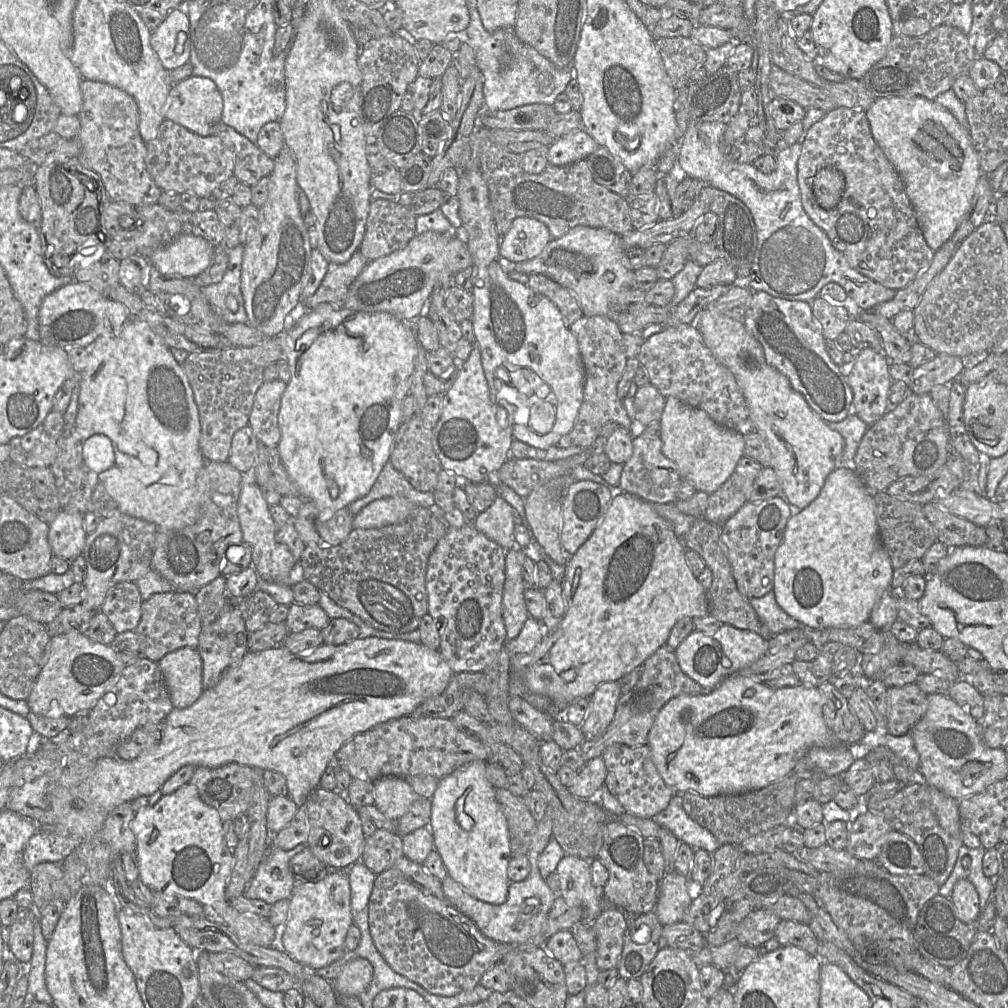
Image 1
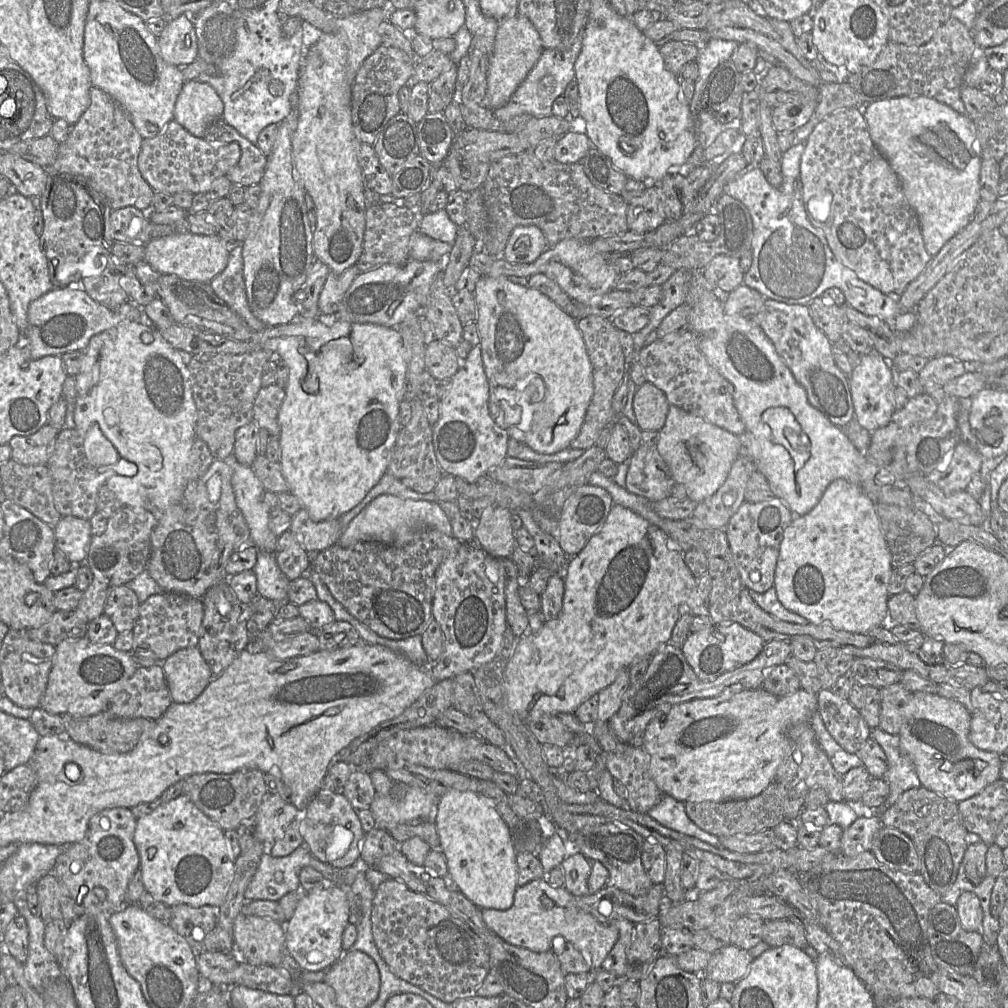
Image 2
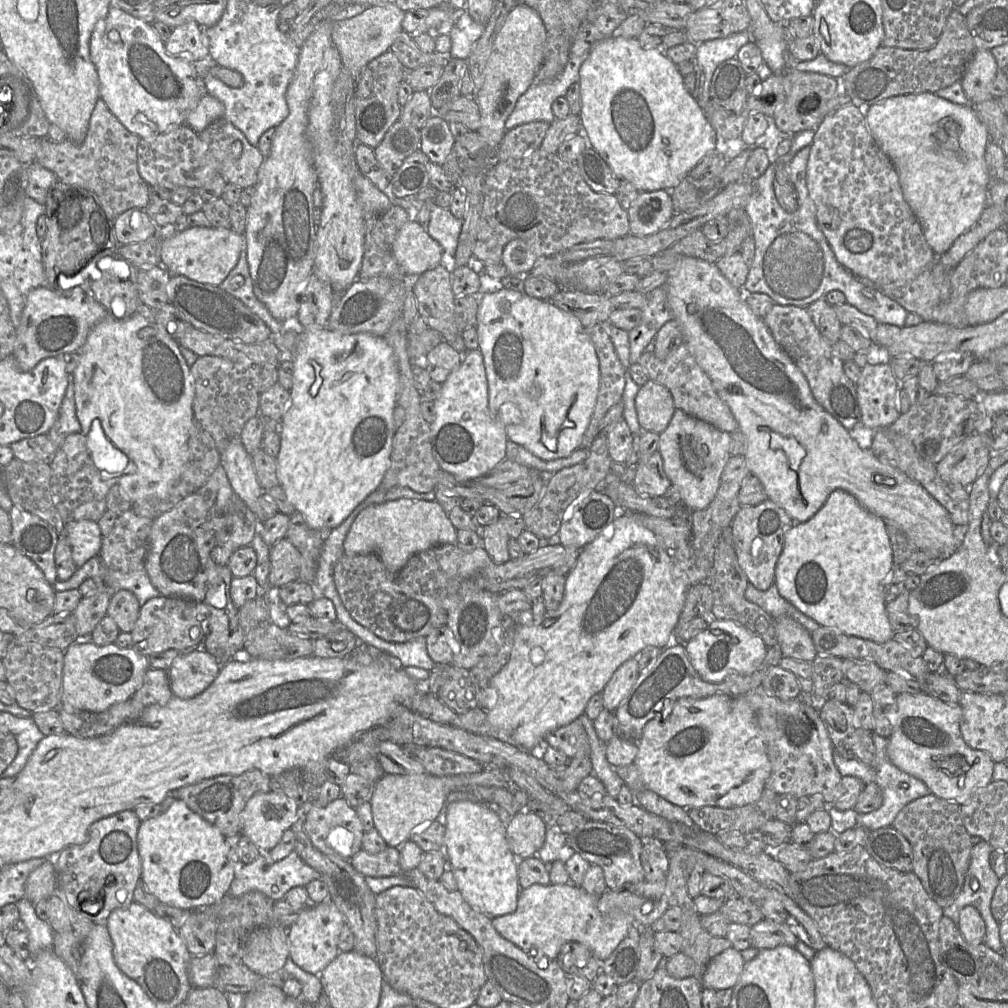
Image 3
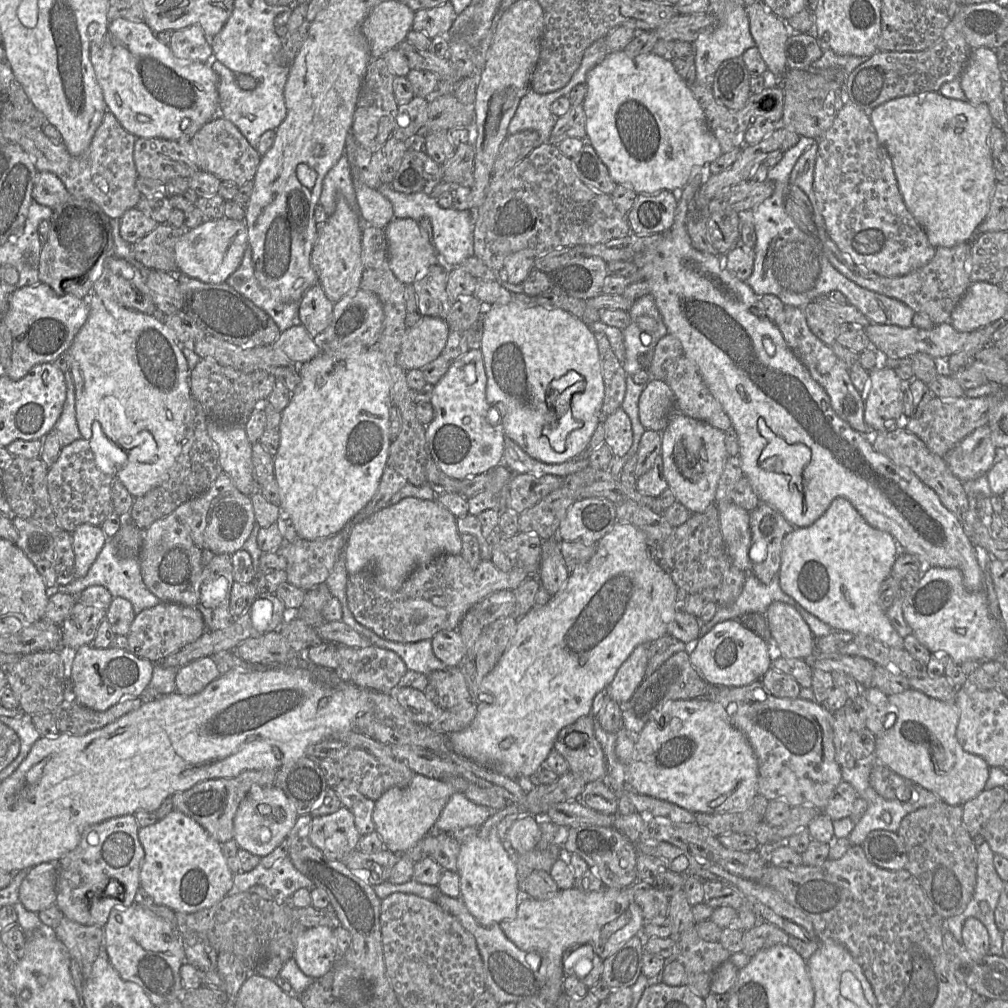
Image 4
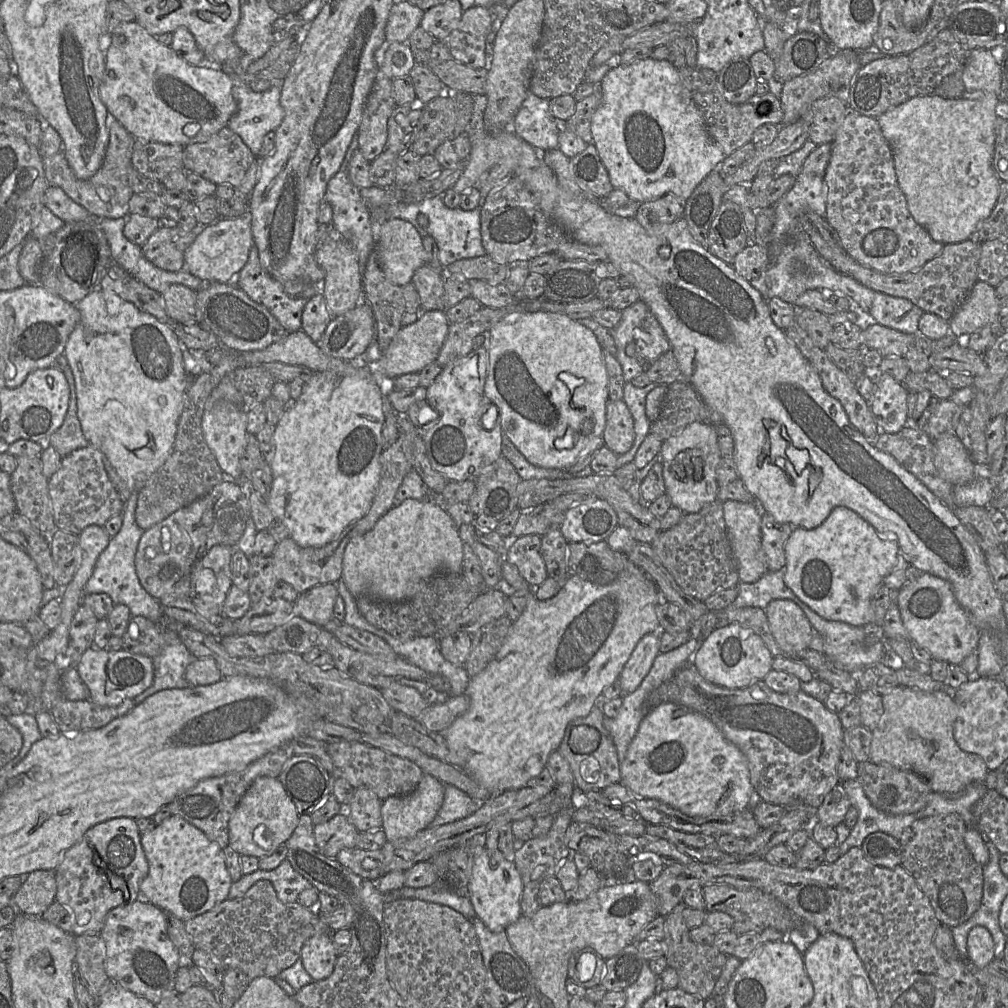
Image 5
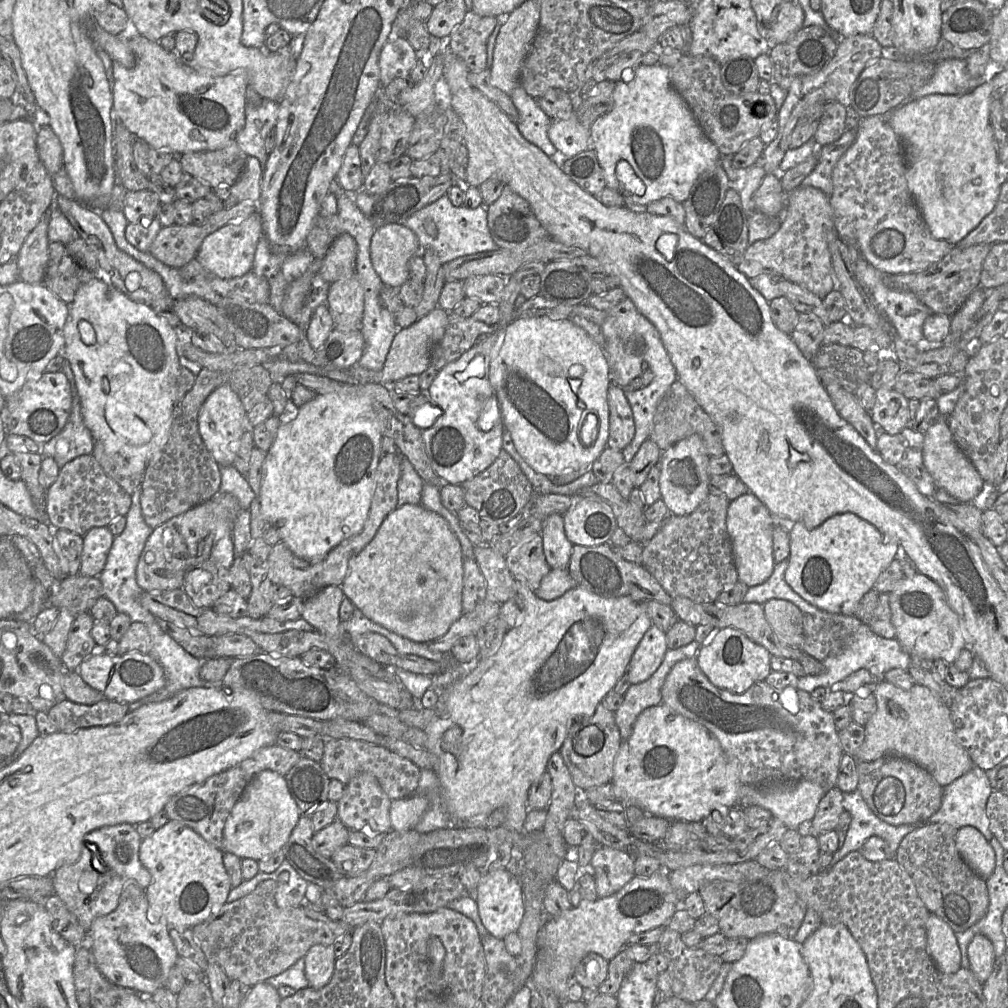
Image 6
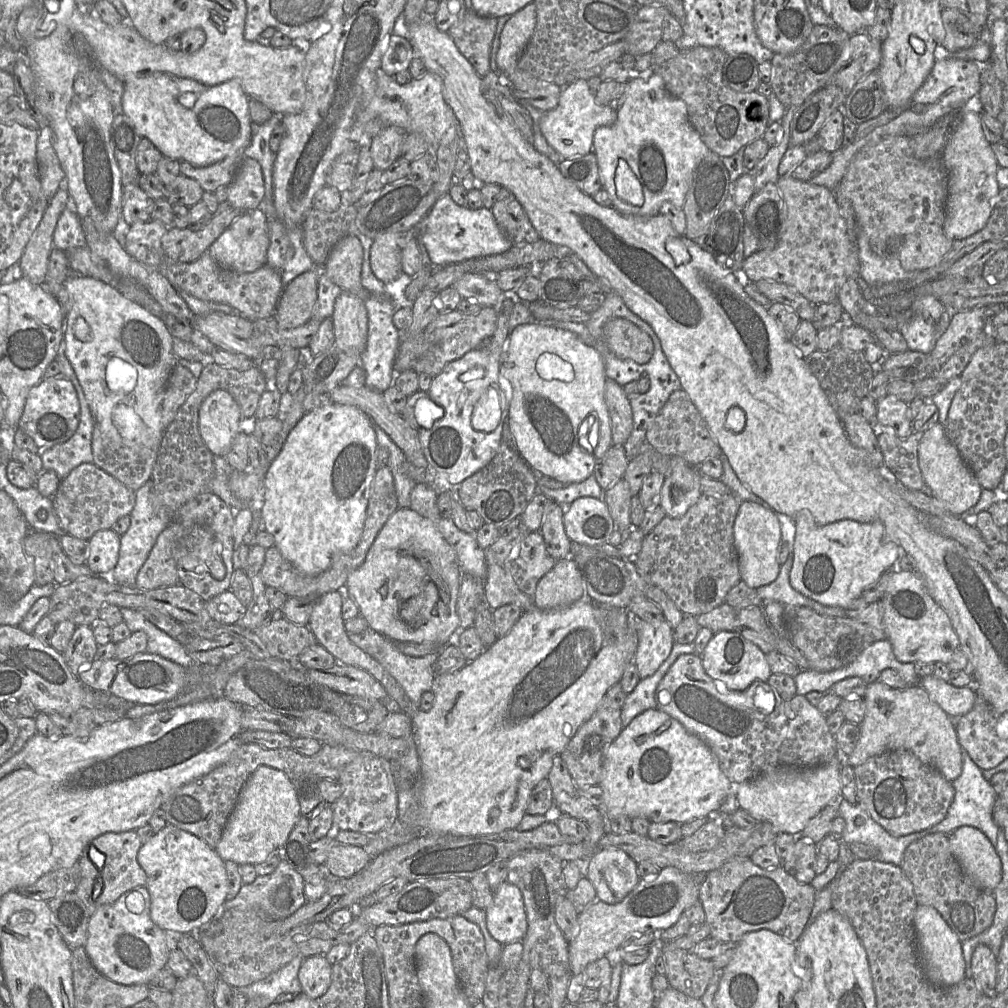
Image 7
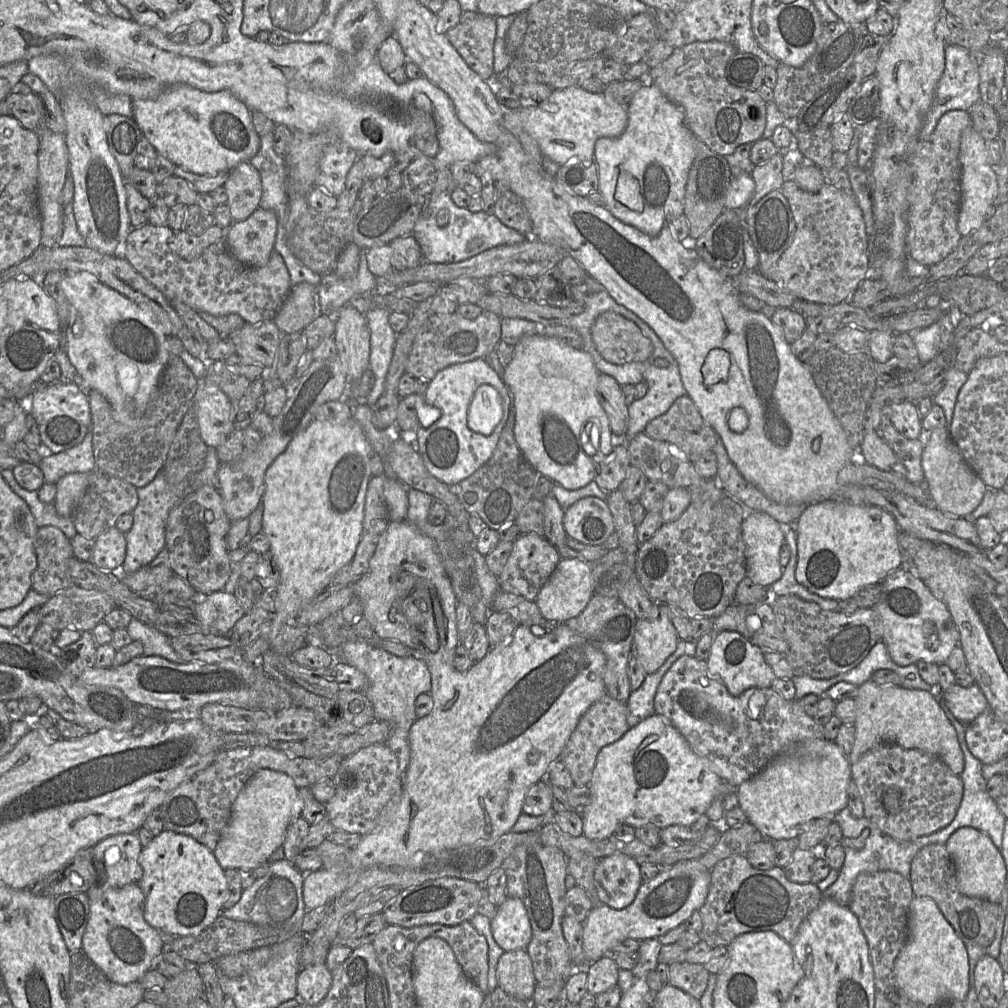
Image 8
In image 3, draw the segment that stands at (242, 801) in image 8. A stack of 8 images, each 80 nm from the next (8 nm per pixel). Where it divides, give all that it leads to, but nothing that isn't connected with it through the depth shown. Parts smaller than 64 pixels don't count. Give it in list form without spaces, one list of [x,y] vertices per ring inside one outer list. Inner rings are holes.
[[[270,790],[267,793],[258,792],[247,801],[241,812],[241,834],[248,837],[261,852],[269,852],[280,842],[284,832],[291,828],[291,826],[297,821],[298,817],[298,805],[288,798],[283,791]]]

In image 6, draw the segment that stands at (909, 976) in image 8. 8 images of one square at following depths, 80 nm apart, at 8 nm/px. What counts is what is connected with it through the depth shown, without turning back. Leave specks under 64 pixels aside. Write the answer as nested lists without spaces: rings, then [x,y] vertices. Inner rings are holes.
[[[935,914],[926,922],[927,950],[939,971],[953,974],[961,968],[961,952],[956,933]]]

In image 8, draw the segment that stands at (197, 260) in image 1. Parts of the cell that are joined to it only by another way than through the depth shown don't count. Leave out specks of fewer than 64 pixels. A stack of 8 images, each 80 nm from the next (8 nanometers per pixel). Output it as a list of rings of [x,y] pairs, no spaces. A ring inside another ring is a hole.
[[[258,207],[247,219],[233,222],[224,237],[236,261],[248,267],[262,267],[274,251],[276,234],[276,214]]]

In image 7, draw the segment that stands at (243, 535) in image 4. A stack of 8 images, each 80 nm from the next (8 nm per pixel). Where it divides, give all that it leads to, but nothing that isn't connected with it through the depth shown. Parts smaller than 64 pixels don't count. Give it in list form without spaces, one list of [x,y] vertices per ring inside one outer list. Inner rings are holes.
[[[177,522],[170,524],[160,533],[155,545],[136,578],[136,587],[145,590],[166,588],[179,584],[178,562],[187,554],[193,554],[202,560],[209,568],[211,575],[222,580],[226,568],[221,558],[221,544],[216,540],[212,531],[205,527],[185,529]]]

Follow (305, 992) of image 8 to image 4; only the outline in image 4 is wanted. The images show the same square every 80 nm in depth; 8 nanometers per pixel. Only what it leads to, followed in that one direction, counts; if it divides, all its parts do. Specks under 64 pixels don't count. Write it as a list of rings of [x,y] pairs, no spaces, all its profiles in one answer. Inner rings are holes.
[[[328,926],[303,930],[297,938],[293,959],[307,976],[324,976],[338,959],[334,930]]]

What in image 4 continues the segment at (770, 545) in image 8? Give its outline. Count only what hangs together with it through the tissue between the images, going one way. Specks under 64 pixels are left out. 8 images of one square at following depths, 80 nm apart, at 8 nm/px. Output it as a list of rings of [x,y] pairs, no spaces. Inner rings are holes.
[[[720,502],[717,507],[721,532],[732,564],[743,572],[751,573],[749,512],[733,502]]]

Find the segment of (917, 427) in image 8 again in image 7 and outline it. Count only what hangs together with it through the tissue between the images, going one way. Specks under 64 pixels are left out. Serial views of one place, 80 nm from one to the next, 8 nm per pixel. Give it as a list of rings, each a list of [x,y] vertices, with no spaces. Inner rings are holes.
[[[886,395],[877,402],[874,424],[879,429],[892,428],[901,438],[906,438],[914,432],[909,404],[893,395]]]

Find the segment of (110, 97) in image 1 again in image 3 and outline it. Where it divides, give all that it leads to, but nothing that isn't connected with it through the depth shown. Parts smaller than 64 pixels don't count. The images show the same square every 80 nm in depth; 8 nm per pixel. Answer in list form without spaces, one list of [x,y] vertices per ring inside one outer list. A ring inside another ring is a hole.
[[[99,98],[82,144],[75,145],[68,139],[54,143],[48,138],[42,138],[35,161],[52,171],[59,181],[95,193],[102,202],[111,207],[116,218],[132,208],[144,210],[150,203],[149,185],[138,172],[139,141],[140,138],[129,132]]]

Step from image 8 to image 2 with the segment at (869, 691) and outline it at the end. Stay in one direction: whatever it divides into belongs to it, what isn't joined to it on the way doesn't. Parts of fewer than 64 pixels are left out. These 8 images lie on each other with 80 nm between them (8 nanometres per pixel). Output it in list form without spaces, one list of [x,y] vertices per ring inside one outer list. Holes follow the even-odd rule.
[[[915,692],[904,708],[904,721],[898,734],[901,751],[914,764],[921,786],[956,803],[980,793],[1000,778],[1003,756],[976,748],[969,740],[971,713],[959,702],[935,693]]]

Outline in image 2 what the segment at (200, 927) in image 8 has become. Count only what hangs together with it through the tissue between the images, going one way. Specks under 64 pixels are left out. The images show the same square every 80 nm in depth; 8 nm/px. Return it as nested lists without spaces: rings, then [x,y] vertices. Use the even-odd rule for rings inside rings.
[[[185,795],[162,803],[150,814],[137,819],[133,838],[140,857],[141,878],[145,890],[163,904],[176,906],[186,904],[192,907],[220,907],[229,890],[235,872],[235,860],[228,849],[224,830]]]

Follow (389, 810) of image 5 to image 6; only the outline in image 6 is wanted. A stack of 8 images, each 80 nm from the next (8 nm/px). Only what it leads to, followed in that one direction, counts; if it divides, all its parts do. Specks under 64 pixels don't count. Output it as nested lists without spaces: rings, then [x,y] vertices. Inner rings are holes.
[[[418,793],[403,799],[392,800],[389,811],[391,830],[413,830],[429,805],[428,798]]]

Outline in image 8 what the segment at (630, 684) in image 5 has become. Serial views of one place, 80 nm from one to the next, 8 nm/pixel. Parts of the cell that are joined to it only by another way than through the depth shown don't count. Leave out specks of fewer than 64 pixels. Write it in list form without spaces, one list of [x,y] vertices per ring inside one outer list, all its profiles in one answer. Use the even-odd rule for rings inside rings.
[[[660,605],[656,618],[637,620],[633,655],[647,674],[653,674],[675,652],[679,640],[667,608]]]

